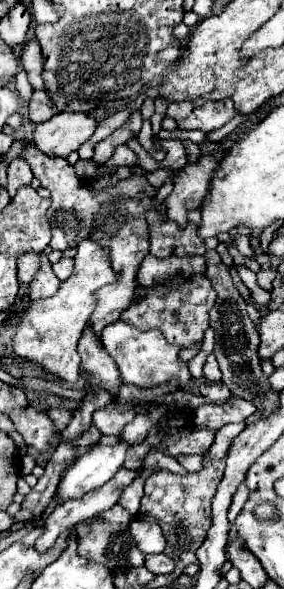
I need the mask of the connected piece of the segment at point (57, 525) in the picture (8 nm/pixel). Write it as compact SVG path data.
M122 467L106 485L102 485L96 491L86 493L82 499L74 499L74 501L66 501L64 505L58 505L44 521L44 533L36 539L34 547L44 553L46 549L50 549L50 545L54 545L54 541L74 529L78 523L92 519L94 515L110 509L112 505L118 503L122 491L142 473L142 467L138 469L126 469Z

